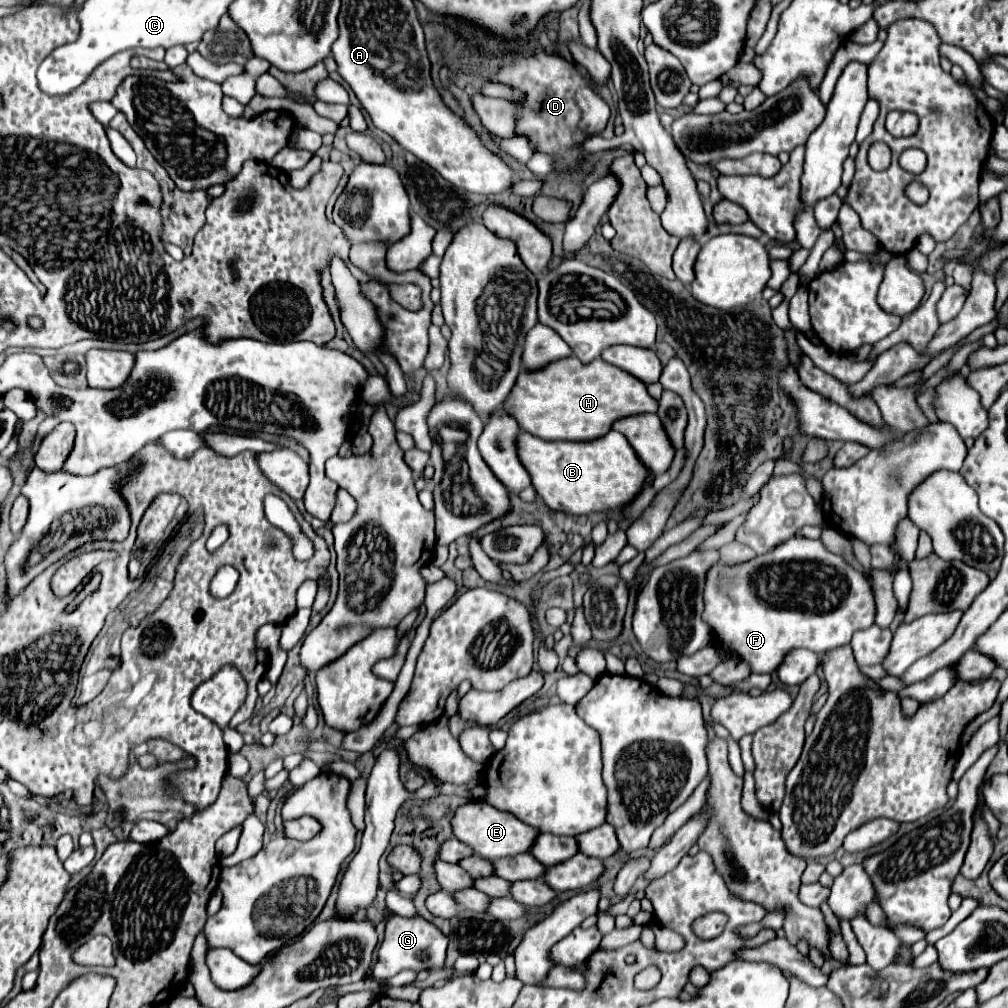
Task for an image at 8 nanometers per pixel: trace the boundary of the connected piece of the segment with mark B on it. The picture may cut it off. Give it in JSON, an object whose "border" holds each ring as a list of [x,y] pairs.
{"border":[[[614,430],[594,442],[544,442],[542,438],[520,432],[516,450],[522,466],[530,474],[536,494],[552,506],[552,510],[564,510],[568,514],[620,508],[642,490],[644,474],[648,474],[626,438]]]}

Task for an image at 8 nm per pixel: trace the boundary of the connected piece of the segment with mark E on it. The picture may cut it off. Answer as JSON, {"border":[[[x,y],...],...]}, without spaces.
{"border":[[[468,800],[466,804],[458,806],[450,824],[452,824],[452,834],[460,842],[470,846],[474,854],[486,860],[496,860],[510,854],[528,852],[538,832],[538,830],[532,830],[532,826],[524,826],[524,822],[520,822],[516,816],[508,812],[500,812],[494,806],[488,806],[484,800]]]}

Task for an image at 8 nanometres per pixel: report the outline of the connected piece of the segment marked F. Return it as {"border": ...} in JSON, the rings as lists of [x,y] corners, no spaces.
{"border":[[[794,534],[794,538],[788,538],[768,554],[756,556],[748,562],[734,566],[716,562],[706,572],[702,618],[718,636],[720,644],[728,646],[740,660],[748,662],[756,674],[776,672],[776,666],[780,666],[784,654],[792,648],[806,648],[820,656],[824,650],[844,646],[856,630],[872,626],[874,616],[876,606],[868,578],[854,570],[842,556],[832,554],[822,540],[810,540],[802,534]]]}

